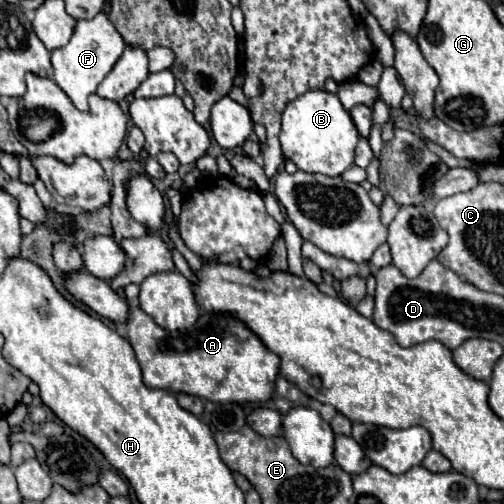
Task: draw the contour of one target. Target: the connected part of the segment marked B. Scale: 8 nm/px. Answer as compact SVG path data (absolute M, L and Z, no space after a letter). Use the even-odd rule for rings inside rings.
M326 90L306 92L290 102L282 114L282 152L302 172L340 176L344 170L354 166L354 148L358 144L358 136L360 134L356 132L350 114L342 108L338 96Z

